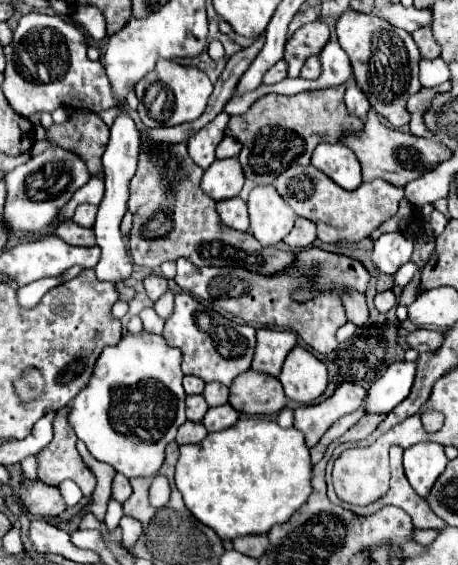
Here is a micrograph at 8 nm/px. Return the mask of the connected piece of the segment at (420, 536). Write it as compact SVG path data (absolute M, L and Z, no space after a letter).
M415 529L413 537L415 537L415 541L417 541L417 543L425 543L425 545L429 545L431 541L435 541L435 537L437 537L439 533L441 533L439 529L425 529L425 531Z

